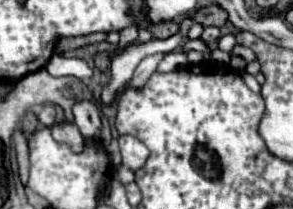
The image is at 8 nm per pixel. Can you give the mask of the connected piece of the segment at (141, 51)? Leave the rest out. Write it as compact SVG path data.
M185 17L181 21L181 29L175 35L171 35L167 39L155 39L153 37L147 43L137 41L137 43L125 47L123 51L119 51L117 55L113 55L111 57L111 81L105 87L105 91L101 95L101 101L107 103L107 105L115 101L115 95L119 91L123 91L123 87L129 83L129 79L131 79L135 67L141 63L141 59L145 59L153 53L171 53L177 47L181 47L181 43L183 43L183 39L185 39L185 35L187 35L187 31L193 23L195 23L193 17Z

